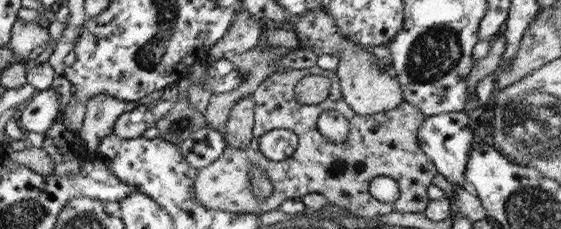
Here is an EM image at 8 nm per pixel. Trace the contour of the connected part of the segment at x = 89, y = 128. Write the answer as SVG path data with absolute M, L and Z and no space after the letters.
M107 94L92 95L86 101L86 114L79 140L91 156L96 155L100 139L114 133L116 119L137 106L137 102L124 102Z

